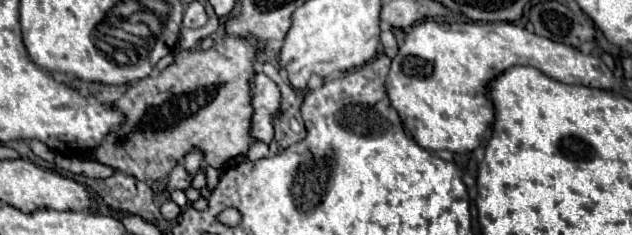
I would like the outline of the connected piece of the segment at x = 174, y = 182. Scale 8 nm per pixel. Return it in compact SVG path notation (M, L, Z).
M178 162L178 164L174 166L170 178L168 178L168 190L176 190L176 188L186 190L186 188L190 188L190 184L192 184L192 176L190 176L188 170L184 168L184 162Z

